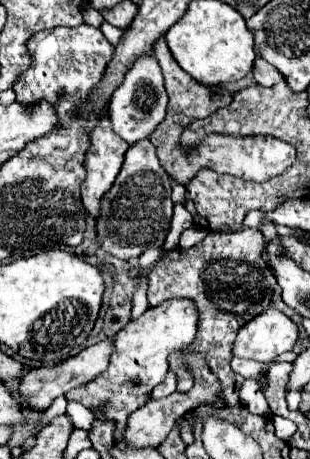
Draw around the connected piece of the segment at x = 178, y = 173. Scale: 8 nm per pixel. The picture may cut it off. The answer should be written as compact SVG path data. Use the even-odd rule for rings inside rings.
M163 38L159 40L159 46L155 46L155 54L153 54L163 70L163 78L165 78L165 90L167 90L167 96L169 96L169 108L167 108L167 116L165 120L159 124L159 128L149 136L149 140L153 142L153 146L157 148L157 156L161 160L161 166L167 170L167 174L187 186L199 170L195 170L195 166L191 166L191 158L187 158L181 150L181 142L179 142L179 136L181 132L185 130L185 126L197 118L207 118L211 116L213 112L217 112L219 108L225 108L231 104L233 96L229 90L225 90L223 86L203 86L199 82L195 82L191 76L187 76L187 72L179 70L177 62L171 58L171 52L167 50L167 44L163 44Z

